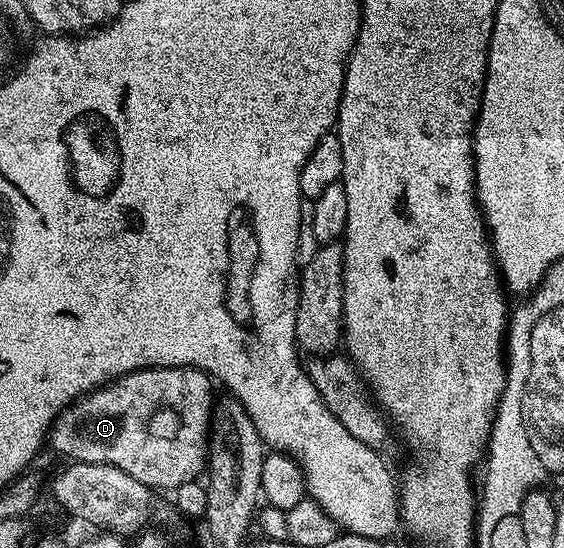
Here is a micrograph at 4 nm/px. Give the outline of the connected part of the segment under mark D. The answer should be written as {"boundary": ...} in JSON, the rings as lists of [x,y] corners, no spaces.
{"boundary":[[[151,366],[149,370],[123,374],[67,406],[52,421],[47,445],[52,445],[72,462],[110,464],[122,468],[126,476],[134,476],[134,480],[146,484],[153,492],[174,492],[182,484],[199,479],[199,474],[201,477],[205,473],[214,405],[212,386],[213,379],[192,366]]]}

